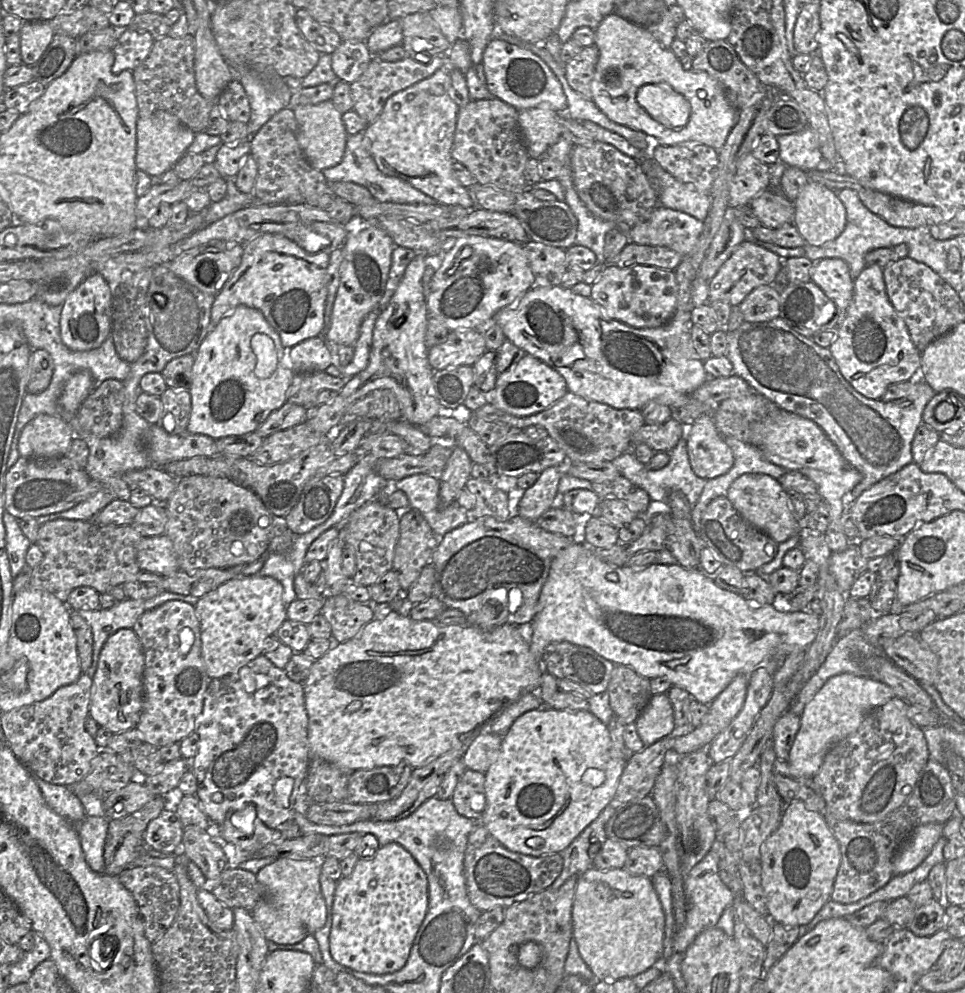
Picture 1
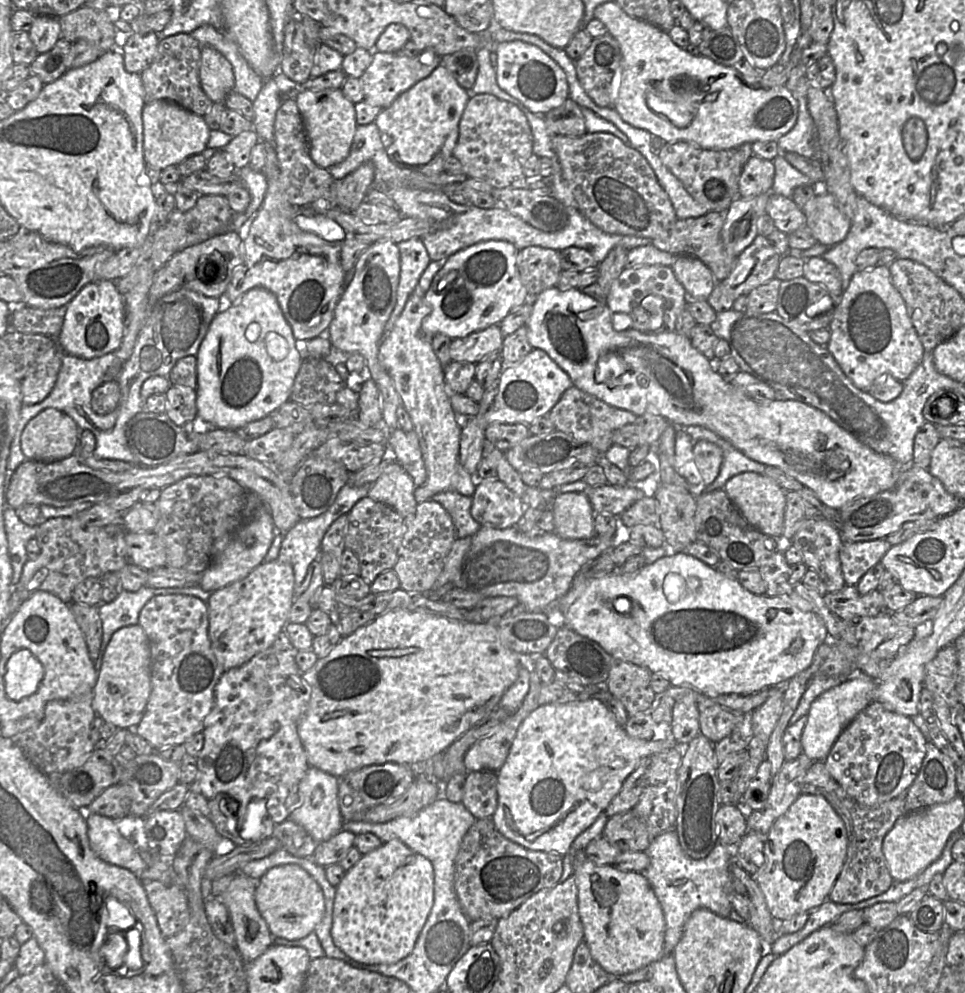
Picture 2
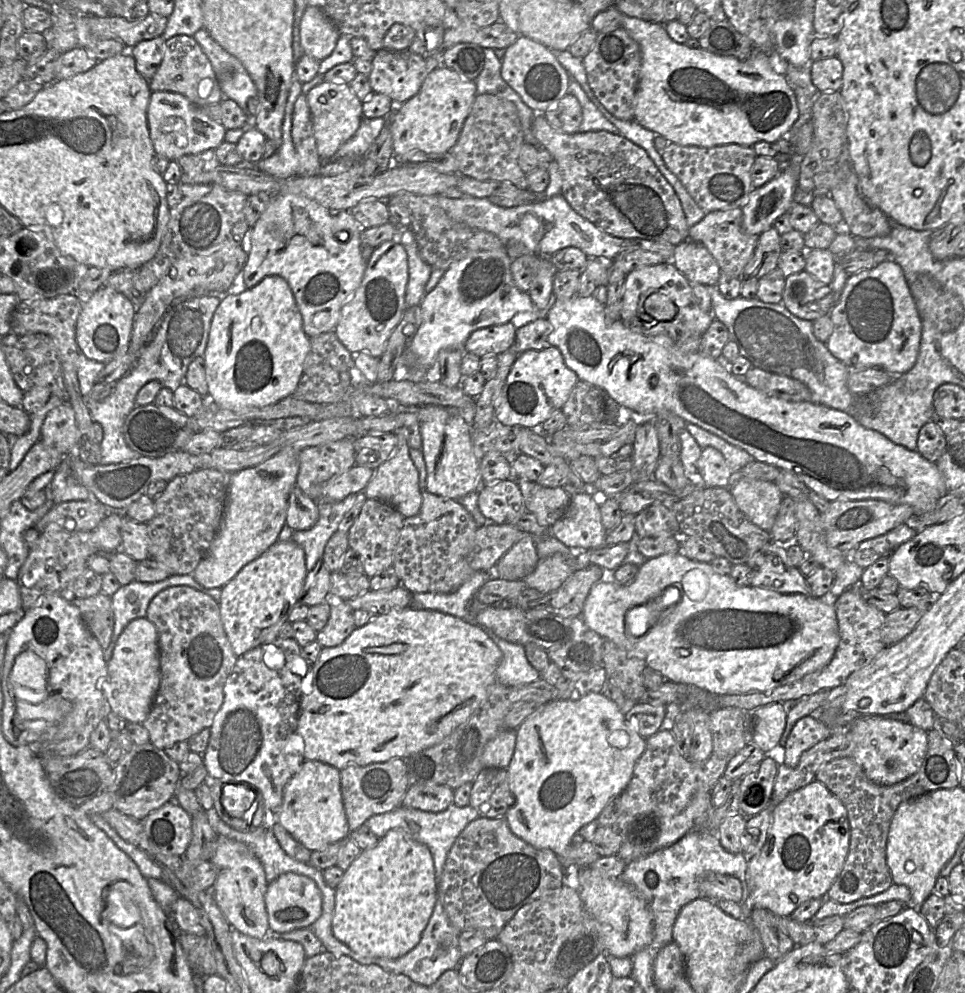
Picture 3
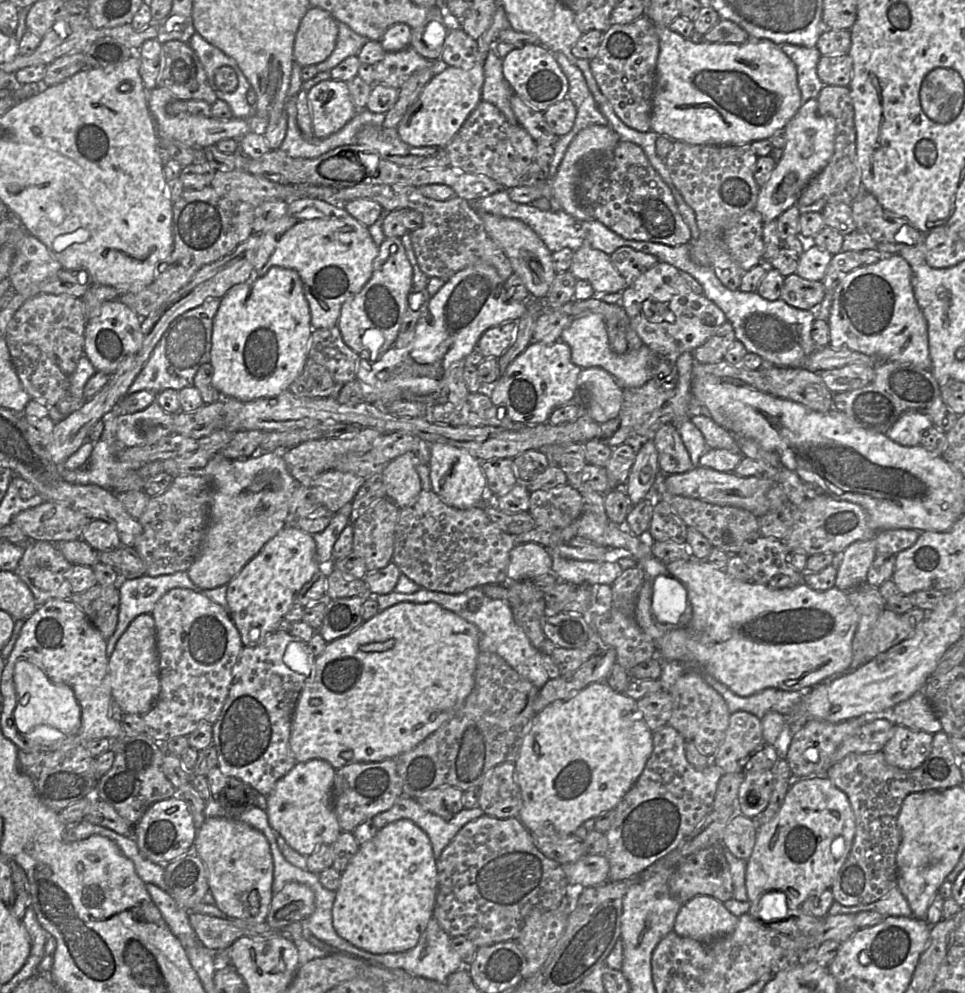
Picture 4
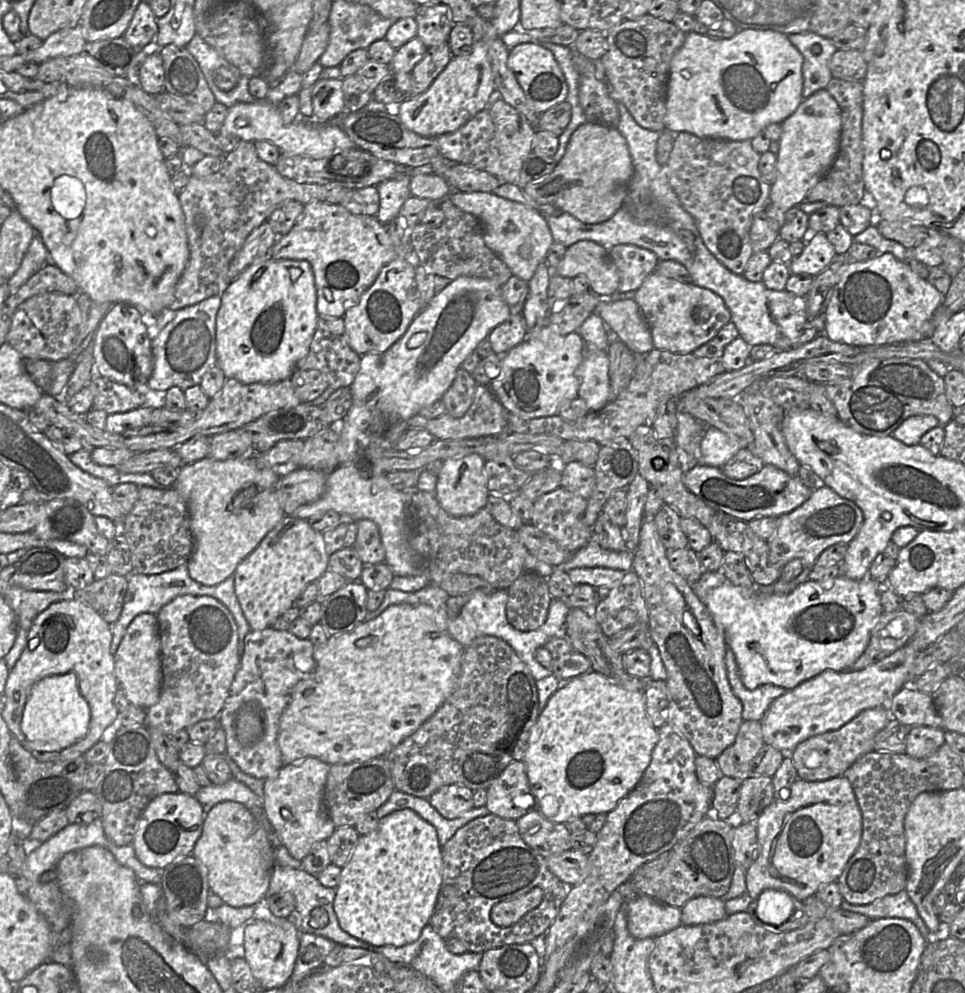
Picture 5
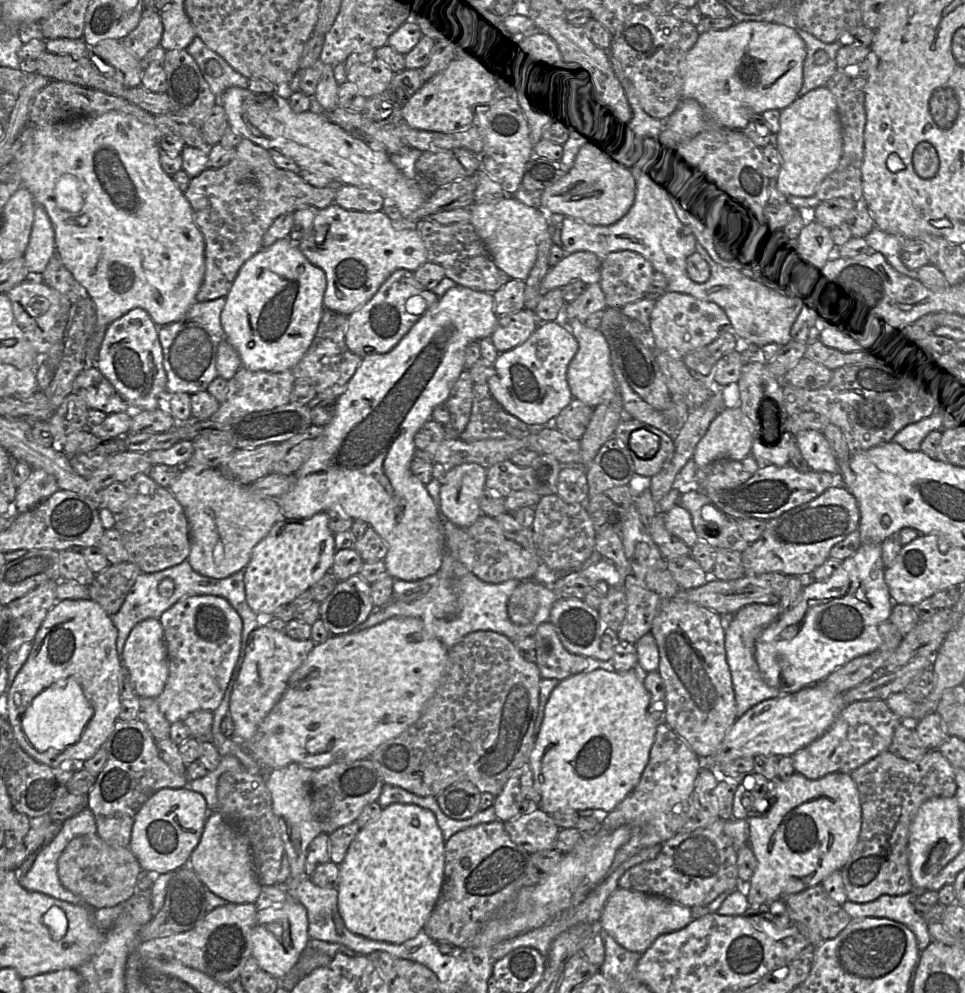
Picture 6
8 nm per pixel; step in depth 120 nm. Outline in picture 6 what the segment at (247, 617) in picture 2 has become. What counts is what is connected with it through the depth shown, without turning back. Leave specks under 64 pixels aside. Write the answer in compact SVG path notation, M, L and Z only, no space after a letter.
M319 512L313 515L310 518L306 519L288 519L281 518L278 522L276 522L270 532L254 547L249 563L244 568L244 584L245 584L245 594L246 601L249 607L259 616L264 618L263 622L265 622L265 618L272 617L272 614L281 606L288 605L293 602L293 600L302 594L304 591L313 587L327 572L331 571L331 566L333 564L334 554L336 552L335 549L335 540L334 533L330 530L328 526L328 517L325 512Z

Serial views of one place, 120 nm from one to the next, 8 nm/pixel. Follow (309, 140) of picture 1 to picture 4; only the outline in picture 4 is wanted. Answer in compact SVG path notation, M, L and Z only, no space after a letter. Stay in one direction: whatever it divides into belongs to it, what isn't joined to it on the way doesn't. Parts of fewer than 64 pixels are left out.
M341 80L321 81L308 91L307 97L317 138L326 138L339 131L358 111L347 82Z

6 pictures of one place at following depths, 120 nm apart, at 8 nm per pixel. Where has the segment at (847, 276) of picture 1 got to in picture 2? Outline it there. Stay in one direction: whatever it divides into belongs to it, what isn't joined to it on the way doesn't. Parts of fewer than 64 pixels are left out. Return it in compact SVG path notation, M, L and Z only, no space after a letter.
M811 257L806 260L803 276L827 289L834 299L835 307L837 306L844 291L840 272L834 264L823 257Z

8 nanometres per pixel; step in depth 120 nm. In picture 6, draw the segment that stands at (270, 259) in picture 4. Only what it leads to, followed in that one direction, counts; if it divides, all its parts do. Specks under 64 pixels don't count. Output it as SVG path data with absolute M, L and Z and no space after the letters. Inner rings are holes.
M336 203L319 209L311 235L296 243L304 256L325 272L324 309L347 317L366 304L394 271L407 269L415 272L427 261L425 245L416 228L396 230L382 210L353 211ZM323 225L328 225L328 231L324 241L317 244L315 233Z

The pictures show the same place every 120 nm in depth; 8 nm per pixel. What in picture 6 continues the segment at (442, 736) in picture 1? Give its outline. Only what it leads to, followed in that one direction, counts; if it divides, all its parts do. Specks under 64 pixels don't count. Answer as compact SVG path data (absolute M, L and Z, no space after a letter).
M393 617L373 627L341 635L330 635L324 642L315 644L303 664L290 676L279 701L259 726L254 737L241 743L257 763L268 769L283 768L298 763L316 770L339 762L354 762L368 758L383 743L403 733L421 716L426 702L434 694L446 666L448 651L443 643L425 628L422 620L414 617Z

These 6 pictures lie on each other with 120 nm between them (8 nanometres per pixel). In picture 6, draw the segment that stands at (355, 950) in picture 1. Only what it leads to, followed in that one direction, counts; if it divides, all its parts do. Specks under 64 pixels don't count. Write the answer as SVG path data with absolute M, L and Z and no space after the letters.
M393 803L361 828L339 865L338 910L347 929L364 938L402 944L424 927L441 892L444 879L445 840L433 812L415 804Z

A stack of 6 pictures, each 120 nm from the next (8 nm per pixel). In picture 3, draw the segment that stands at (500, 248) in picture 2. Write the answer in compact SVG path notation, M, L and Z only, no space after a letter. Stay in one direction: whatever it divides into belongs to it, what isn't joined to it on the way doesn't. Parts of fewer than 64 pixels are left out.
M495 249L495 250L487 250L487 251L478 251L475 253L471 253L468 256L455 261L452 263L444 272L443 276L439 280L438 284L435 286L435 288L428 294L425 294L423 297L420 308L421 308L421 324L418 327L418 330L414 334L413 338L410 341L410 344L408 346L409 350L412 352L414 357L417 360L417 363L420 368L424 370L431 370L437 360L438 354L443 349L449 349L449 348L462 348L465 343L465 341L468 339L470 334L474 332L475 330L486 328L490 326L505 324L507 322L512 321L512 319L518 315L518 314L530 314L530 313L542 313L545 317L545 311L546 310L539 310L535 307L533 302L531 301L528 292L521 291L514 283L512 273L511 273L511 263L512 263L511 256L507 253L507 250L505 249Z

